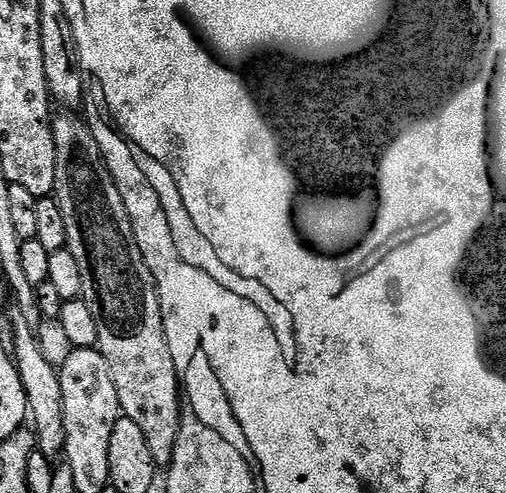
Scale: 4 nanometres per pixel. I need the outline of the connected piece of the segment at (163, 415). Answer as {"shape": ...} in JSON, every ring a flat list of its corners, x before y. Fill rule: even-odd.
{"shape":[[60,111,52,119,56,148,55,196,60,202,60,210,66,219,69,234,80,233,84,253,88,256,86,269,90,274,90,291,92,287,90,304,98,323,98,348,106,363,110,363,110,375,114,375,114,387,118,387,121,414,142,427,142,435,146,435,146,443,150,443,150,455,154,455,157,466,167,467,172,463,174,443,182,432,182,377,166,339,156,280,142,255,132,220,126,211,126,203,110,175,108,164,98,147,98,139,92,134,92,125,84,122,80,115,76,111]]}

